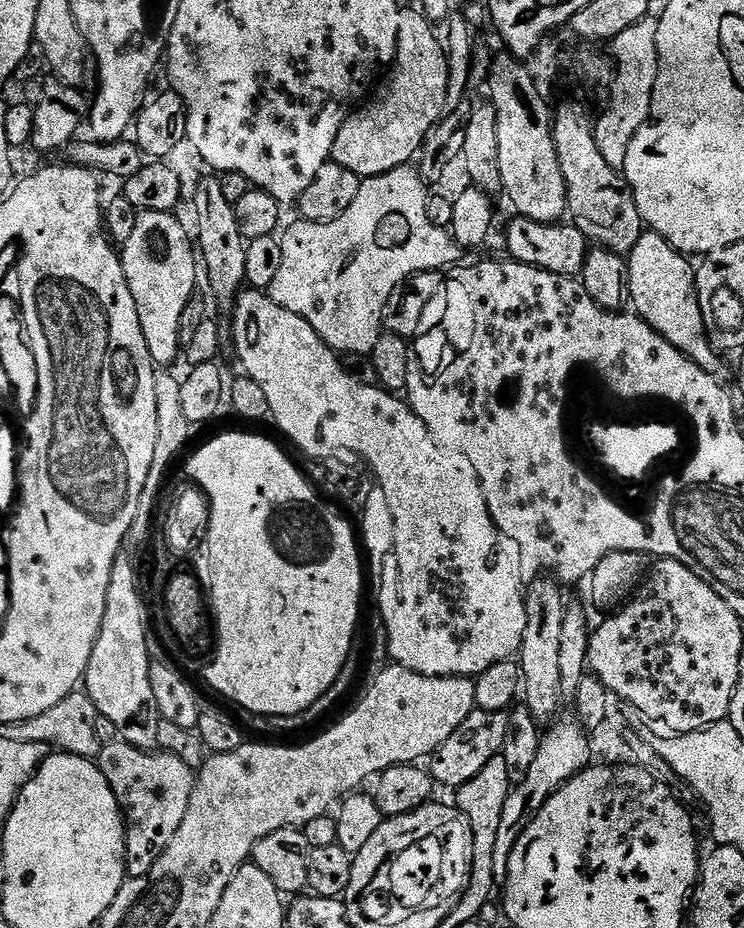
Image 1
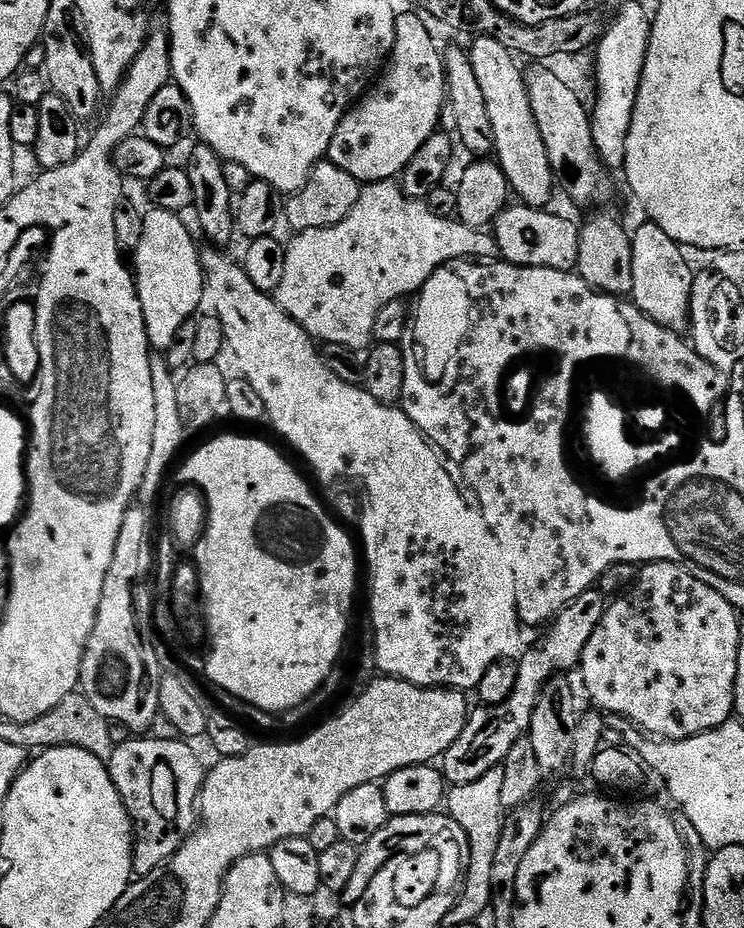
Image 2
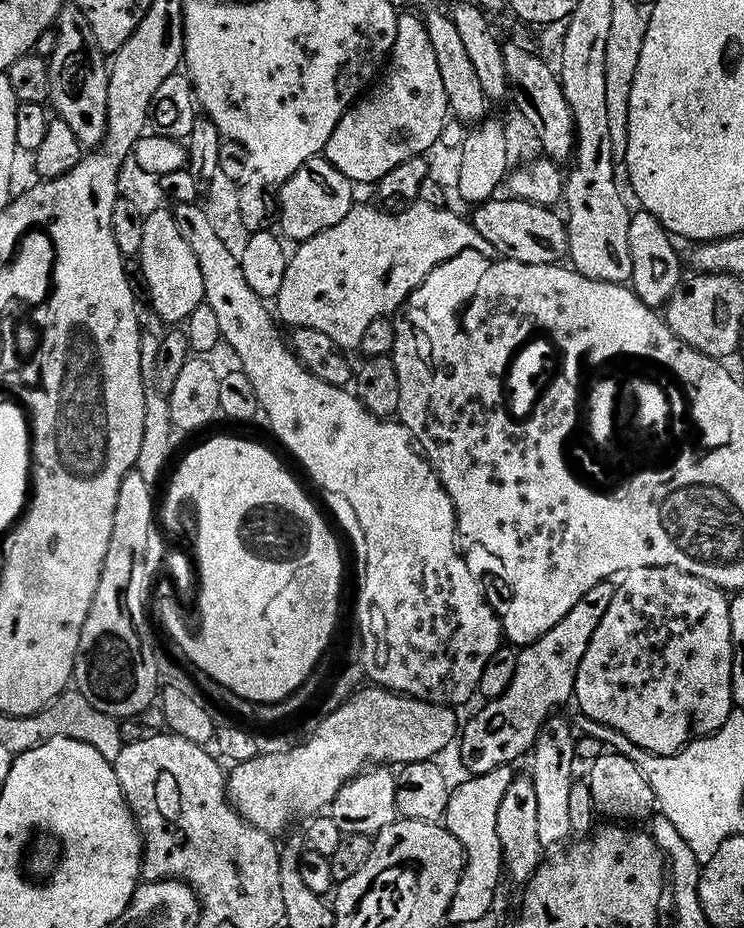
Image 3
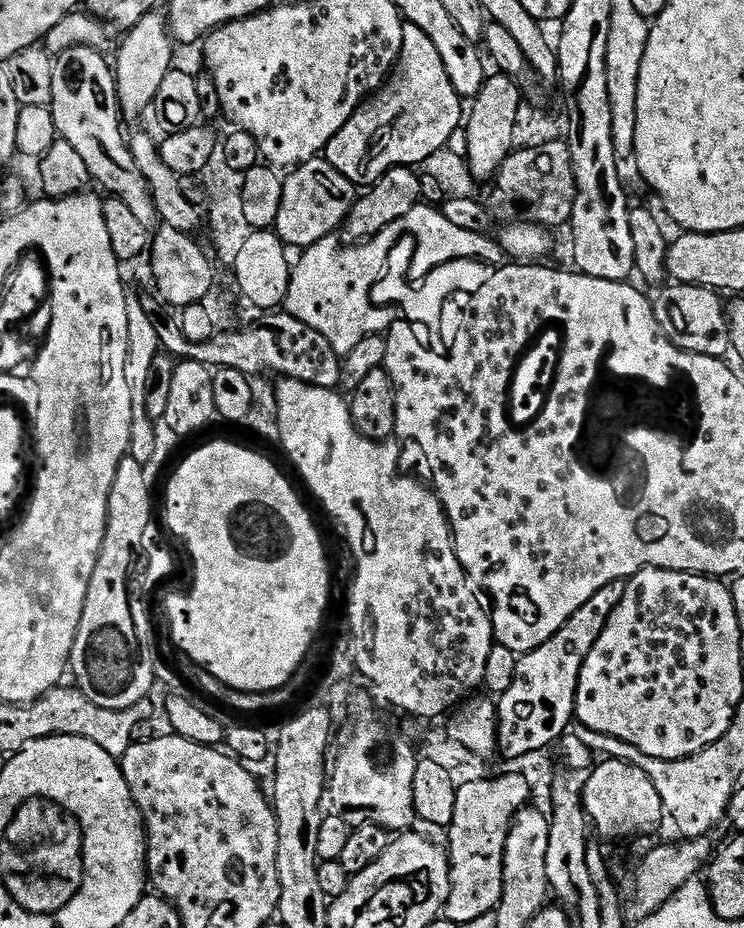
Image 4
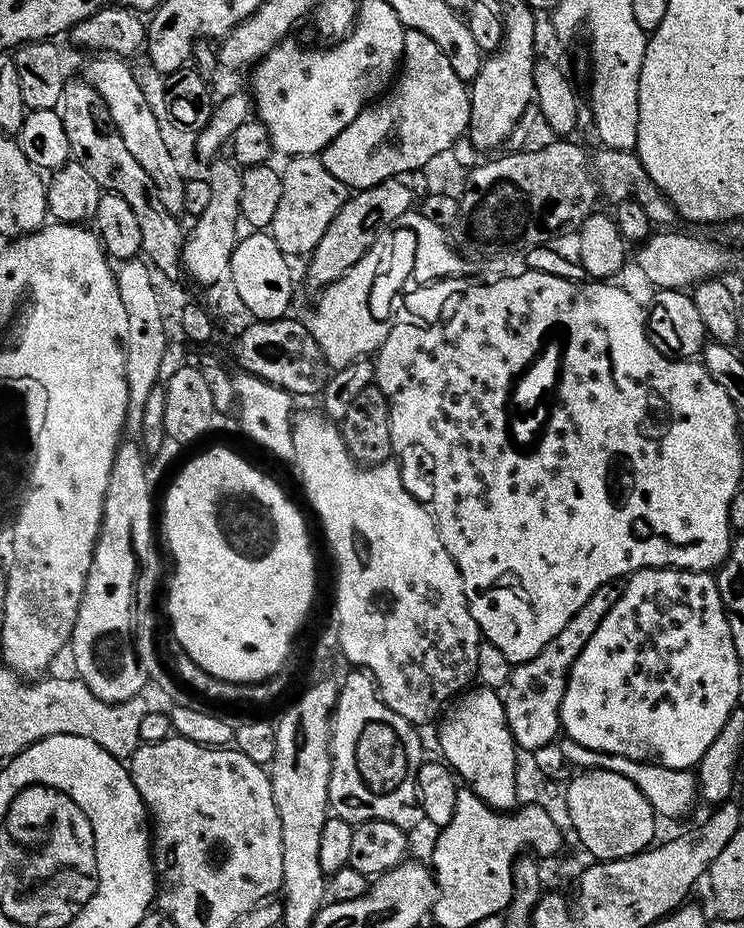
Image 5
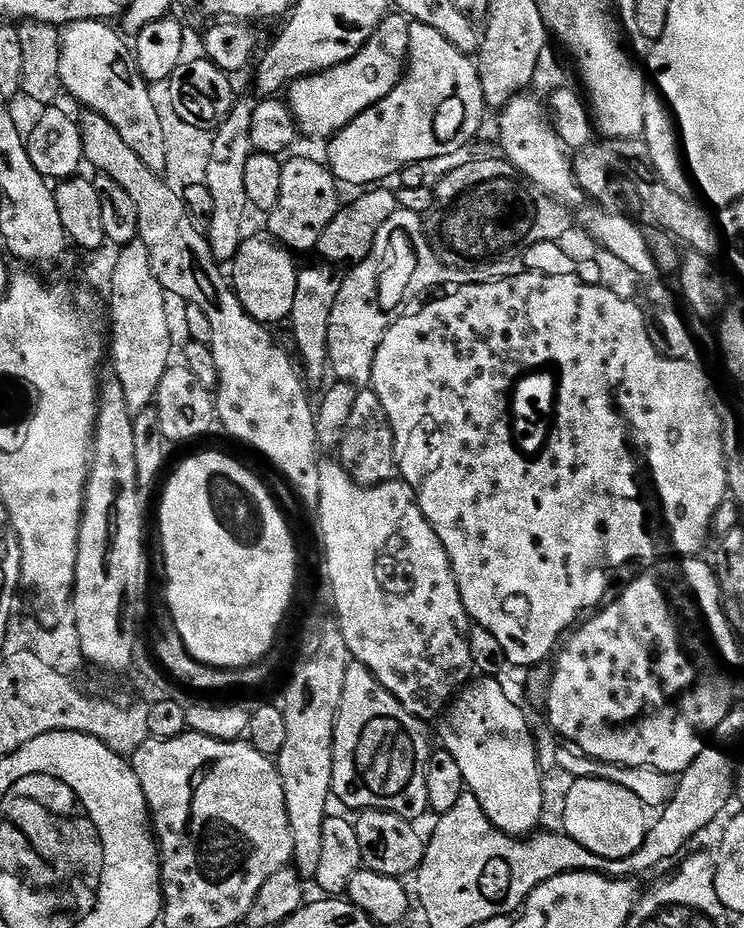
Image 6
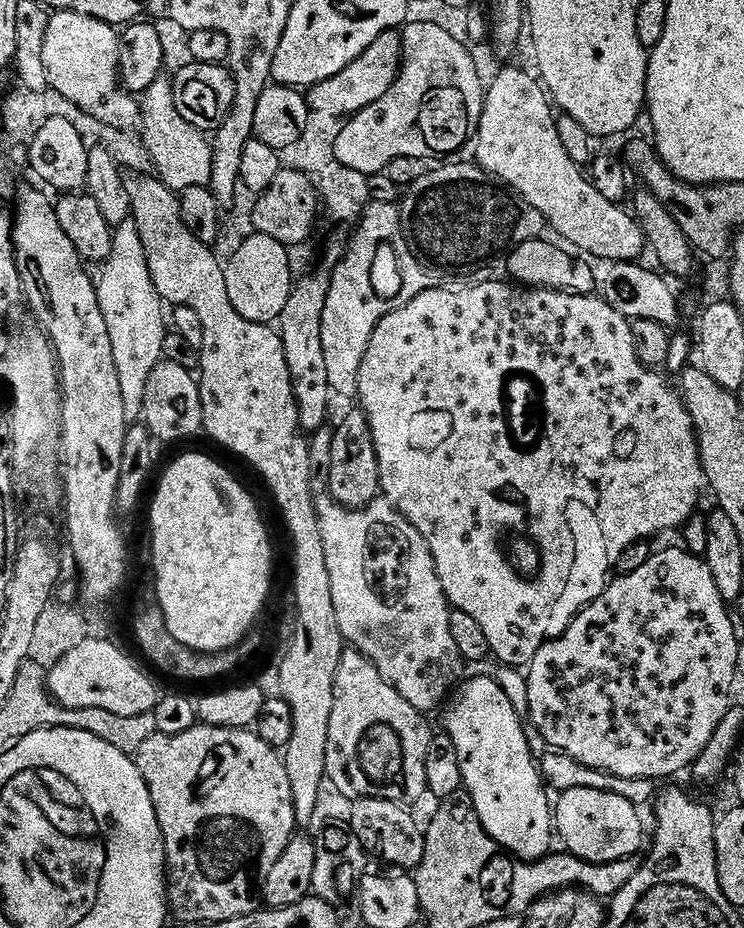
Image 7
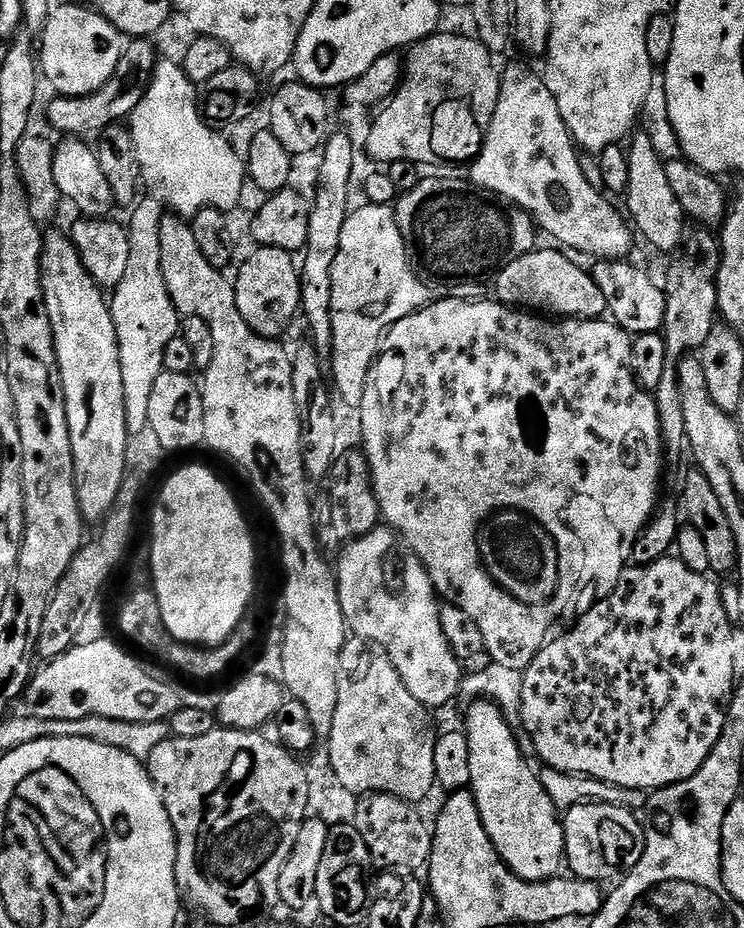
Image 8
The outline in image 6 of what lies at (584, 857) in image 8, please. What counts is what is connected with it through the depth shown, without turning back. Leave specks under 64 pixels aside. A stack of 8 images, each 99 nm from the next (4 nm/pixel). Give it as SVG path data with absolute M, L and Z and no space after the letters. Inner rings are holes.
M598 778L573 779L569 784L572 785L564 796L563 831L574 838L578 846L586 846L590 854L600 856L603 860L621 860L632 856L644 845L650 827L650 812L638 794L626 790L626 786Z

